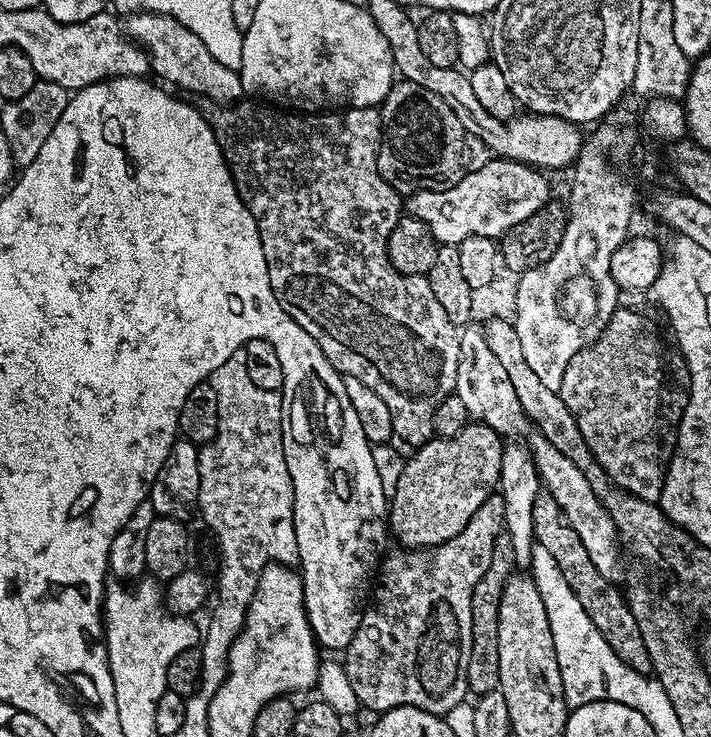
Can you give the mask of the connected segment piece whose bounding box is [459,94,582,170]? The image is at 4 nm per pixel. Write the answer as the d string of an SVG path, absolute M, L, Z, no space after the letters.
M464 94L460 104L459 107L466 117L467 127L471 131L473 128L477 138L497 157L516 160L519 164L527 164L537 170L549 170L548 168L564 168L568 163L571 165L581 155L581 129L569 120L563 120L557 116L528 114L525 115L525 120L513 118L505 122L491 116L480 105L478 98L474 98L471 94Z

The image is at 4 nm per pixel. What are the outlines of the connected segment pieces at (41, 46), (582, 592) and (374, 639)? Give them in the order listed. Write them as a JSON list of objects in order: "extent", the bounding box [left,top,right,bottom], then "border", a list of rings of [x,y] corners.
[{"extent":[16,15,150,90],"border":[[[115,15],[92,16],[82,24],[60,24],[53,16],[20,16],[16,20],[16,40],[20,40],[20,51],[34,66],[41,81],[57,84],[65,90],[79,90],[89,84],[107,81],[117,76],[147,77],[150,72],[150,57],[139,43],[131,44],[120,33],[120,24]]]},{"extent":[534,490,651,674],"border":[[[541,490],[534,502],[534,534],[536,544],[546,546],[546,550],[554,554],[554,562],[558,562],[562,578],[570,582],[570,590],[574,590],[586,614],[590,614],[590,622],[594,622],[598,634],[606,638],[610,650],[614,650],[614,654],[618,654],[618,658],[622,658],[626,666],[645,674],[651,673],[650,654],[646,650],[646,642],[642,642],[642,630],[638,630],[638,622],[634,622],[634,614],[630,610],[625,593],[621,589],[619,592],[613,581],[598,574],[598,566],[590,562],[590,554],[586,554],[586,546],[582,546],[582,538],[574,534],[558,502],[554,502],[554,498],[546,490]]]},{"extent":[342,494,506,714],"border":[[[493,494],[486,498],[486,502],[482,502],[482,506],[478,506],[474,518],[470,518],[470,522],[466,522],[464,529],[454,538],[447,540],[445,544],[437,544],[435,548],[430,549],[399,550],[400,552],[392,552],[389,556],[387,553],[383,557],[382,563],[378,568],[380,585],[377,588],[375,585],[374,595],[360,617],[360,625],[354,634],[352,645],[346,649],[346,655],[342,660],[346,674],[350,678],[350,686],[354,686],[354,694],[361,705],[379,706],[384,710],[401,708],[402,706],[414,706],[427,712],[447,714],[450,710],[454,710],[454,706],[465,703],[466,697],[469,695],[468,663],[470,662],[470,626],[472,625],[468,617],[470,614],[470,598],[474,594],[474,586],[478,586],[478,578],[482,578],[482,574],[486,574],[486,566],[490,566],[494,542],[497,541],[500,532],[505,531],[505,518],[506,506],[504,505],[504,498],[499,494]]]}]

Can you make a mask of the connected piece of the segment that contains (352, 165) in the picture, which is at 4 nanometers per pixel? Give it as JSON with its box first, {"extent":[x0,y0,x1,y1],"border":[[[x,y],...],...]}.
{"extent":[206,102,460,446],"border":[[[228,102],[223,106],[212,106],[212,109],[206,112],[206,119],[213,134],[216,135],[216,141],[220,143],[220,149],[224,152],[224,160],[232,172],[232,181],[236,183],[238,194],[250,210],[260,231],[274,298],[278,298],[282,310],[286,310],[286,314],[294,318],[294,322],[298,322],[298,326],[302,326],[302,330],[306,330],[306,334],[310,334],[310,338],[314,338],[318,346],[322,346],[322,354],[330,358],[330,362],[341,376],[353,376],[358,378],[358,382],[366,382],[366,386],[370,386],[370,390],[374,390],[374,394],[378,394],[378,398],[382,398],[382,402],[390,406],[392,431],[397,441],[405,440],[406,443],[412,444],[411,446],[427,444],[434,436],[432,415],[434,410],[438,410],[438,402],[453,395],[456,390],[460,332],[458,325],[450,322],[446,310],[442,310],[438,298],[434,298],[434,290],[430,290],[427,276],[404,276],[388,257],[390,230],[394,230],[402,215],[402,196],[386,183],[378,170],[376,161],[378,132],[374,127],[374,121],[378,116],[377,109],[349,107],[344,117],[299,116],[296,112],[275,112],[272,108],[259,108],[256,104],[244,103]]]}

